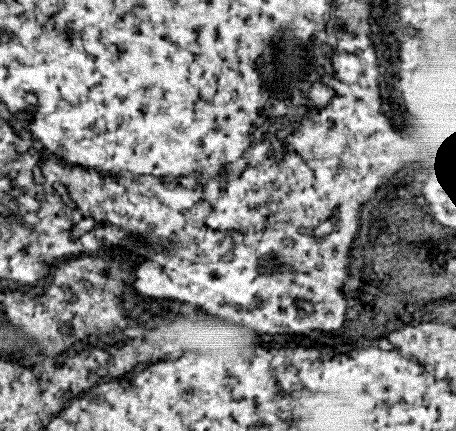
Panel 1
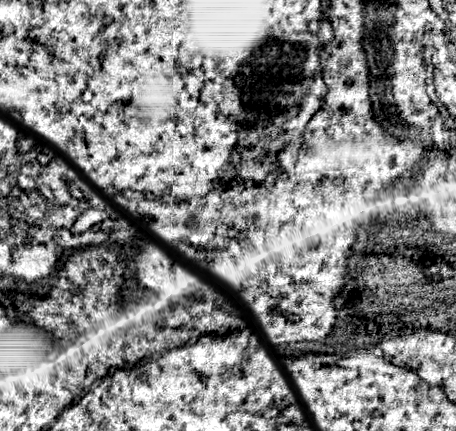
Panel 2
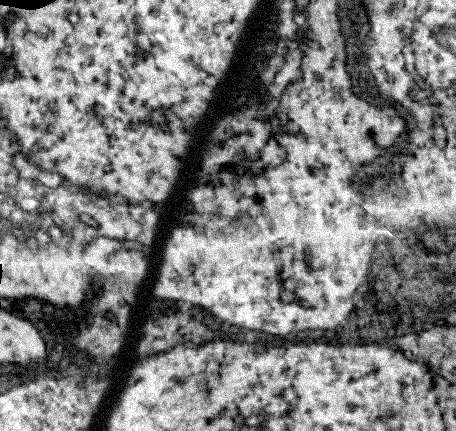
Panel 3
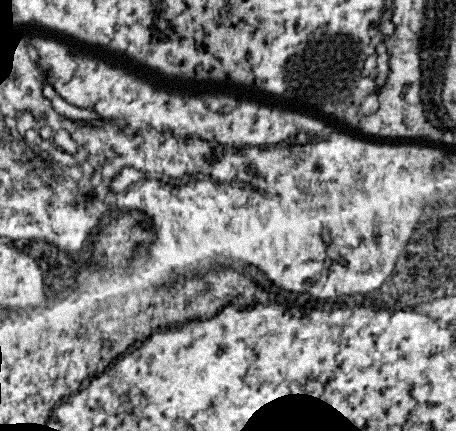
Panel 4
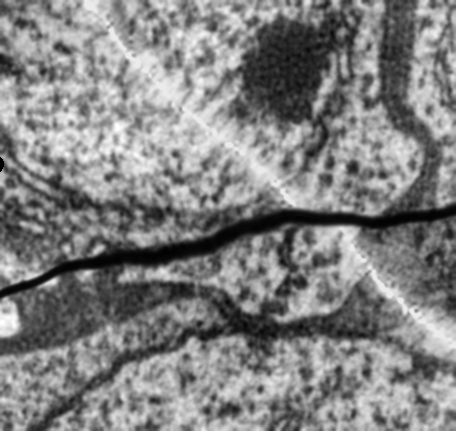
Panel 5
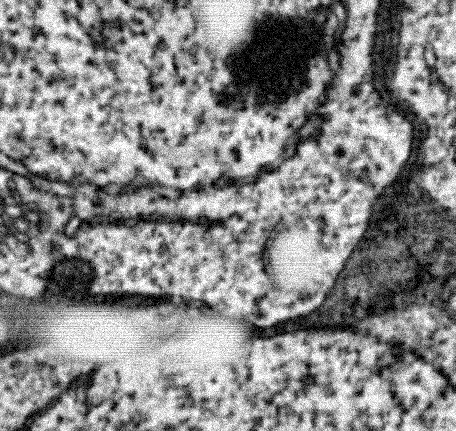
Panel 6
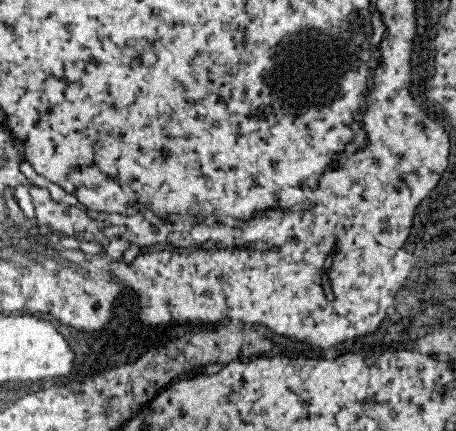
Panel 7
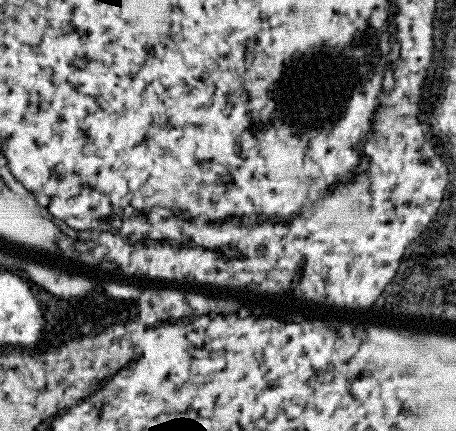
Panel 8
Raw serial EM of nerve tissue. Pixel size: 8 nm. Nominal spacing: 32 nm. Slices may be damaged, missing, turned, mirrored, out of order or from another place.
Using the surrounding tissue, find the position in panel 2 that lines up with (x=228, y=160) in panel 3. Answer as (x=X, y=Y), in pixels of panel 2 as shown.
(x=235, y=177)

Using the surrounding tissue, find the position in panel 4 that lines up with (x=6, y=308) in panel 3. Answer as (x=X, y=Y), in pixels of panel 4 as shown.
(x=9, y=247)

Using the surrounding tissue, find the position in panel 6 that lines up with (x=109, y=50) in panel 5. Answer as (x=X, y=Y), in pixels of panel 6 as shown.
(x=79, y=34)

